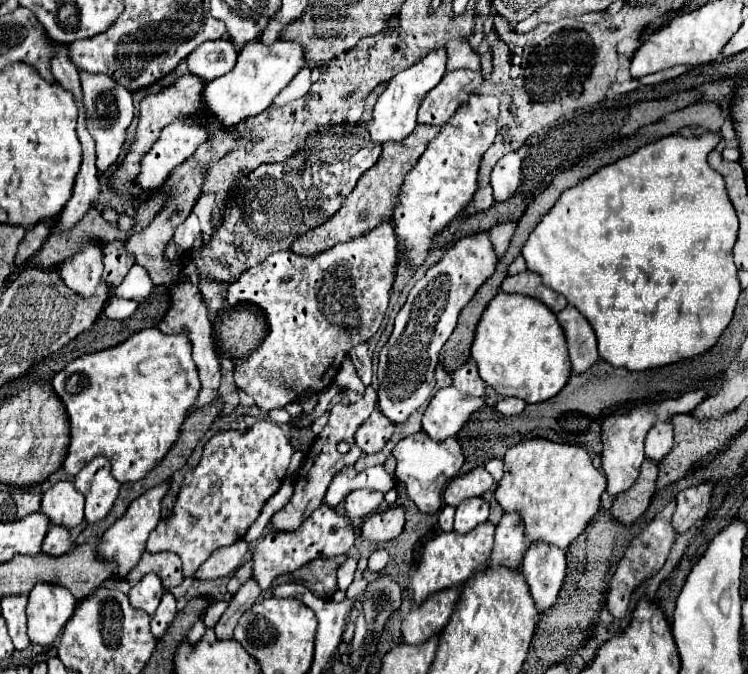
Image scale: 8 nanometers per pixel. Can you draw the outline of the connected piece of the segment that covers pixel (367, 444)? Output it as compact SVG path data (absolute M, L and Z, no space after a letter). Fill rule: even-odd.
M375 407L375 411L367 417L367 421L363 421L355 433L355 443L363 453L377 453L379 449L383 449L385 441L393 435L395 427L393 423L385 421L383 413Z

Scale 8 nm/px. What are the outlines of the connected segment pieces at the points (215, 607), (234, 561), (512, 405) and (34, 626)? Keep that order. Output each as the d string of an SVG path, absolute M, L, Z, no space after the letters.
M223 599L223 601L215 601L215 603L205 611L205 617L203 617L203 619L205 619L205 625L207 625L207 627L215 627L215 623L221 619L221 615L225 613L227 607L229 607L229 601L225 601L225 599Z
M241 539L229 547L221 547L221 549L213 551L213 555L197 569L195 577L199 580L215 580L226 577L241 565L247 549L249 549L249 545Z
M505 397L505 399L501 399L495 407L497 407L497 411L499 413L503 413L503 415L517 415L517 413L521 413L523 409L525 409L525 401L521 401L521 399L517 399L517 397Z
M37 583L29 593L27 627L29 639L39 645L49 645L57 639L75 609L73 595L61 585Z

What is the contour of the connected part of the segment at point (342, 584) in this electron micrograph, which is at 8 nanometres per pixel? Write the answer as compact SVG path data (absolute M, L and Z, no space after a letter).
M349 555L349 559L339 567L337 579L339 579L339 589L341 589L341 591L347 591L347 587L353 583L355 567L357 567L357 557L355 557L355 555Z

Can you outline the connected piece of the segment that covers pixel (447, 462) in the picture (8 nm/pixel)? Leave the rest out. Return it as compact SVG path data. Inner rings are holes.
M419 431L399 441L393 449L393 457L397 459L395 477L407 487L407 495L411 497L411 501L423 513L437 513L443 503L443 489L459 473L463 465L463 453L457 439L449 437L445 441L433 441L425 431Z

